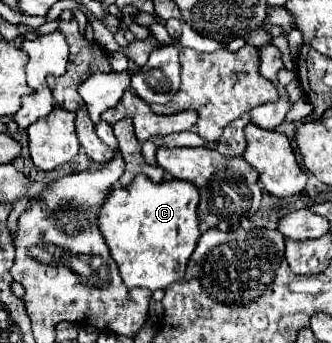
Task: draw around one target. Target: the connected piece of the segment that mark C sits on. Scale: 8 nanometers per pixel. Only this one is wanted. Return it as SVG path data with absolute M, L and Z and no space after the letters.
M138 174L128 188L114 188L108 194L100 214L100 230L128 288L140 286L154 292L182 278L200 238L198 202L200 192L192 182L154 184L146 174Z

